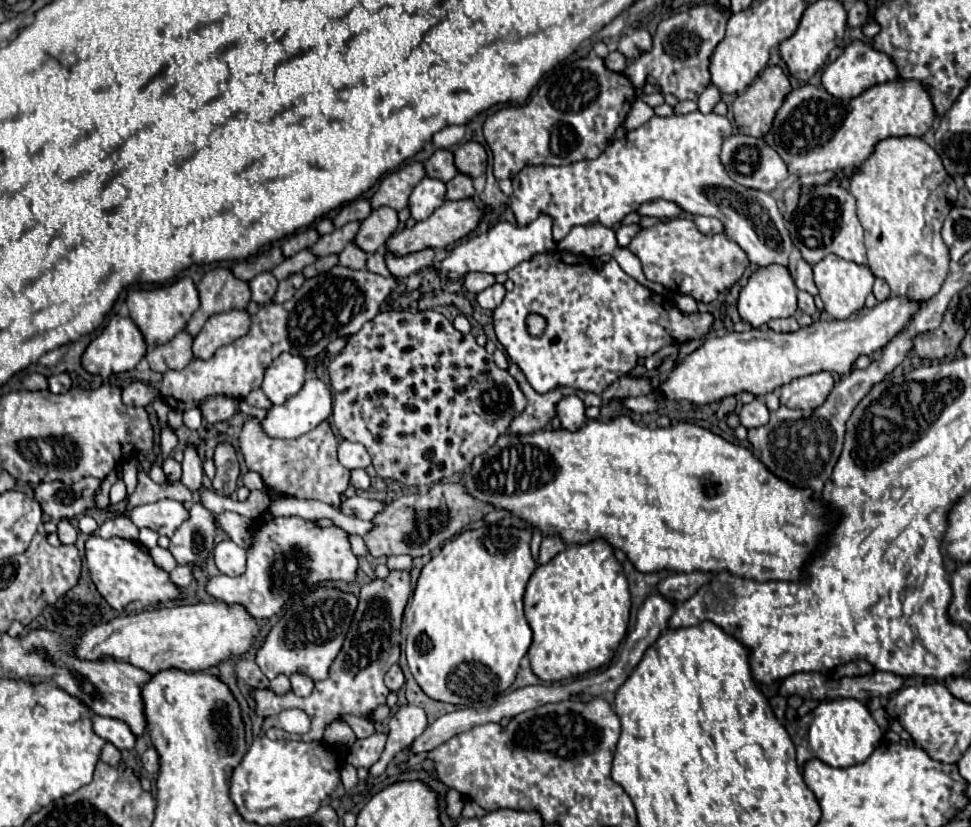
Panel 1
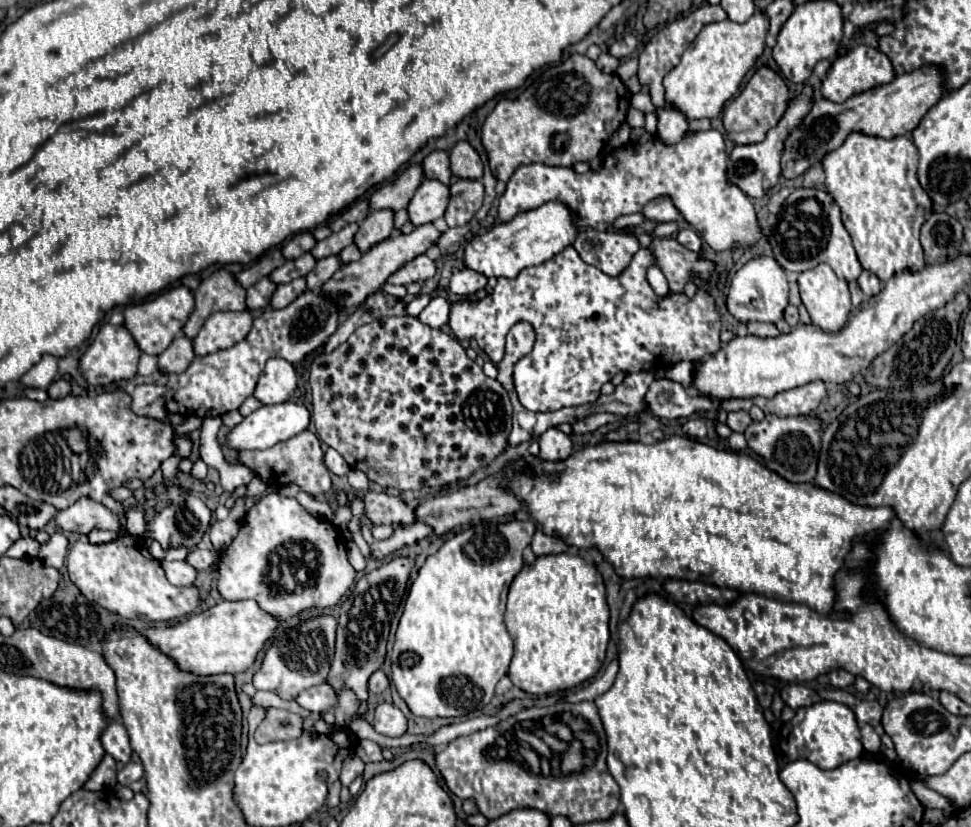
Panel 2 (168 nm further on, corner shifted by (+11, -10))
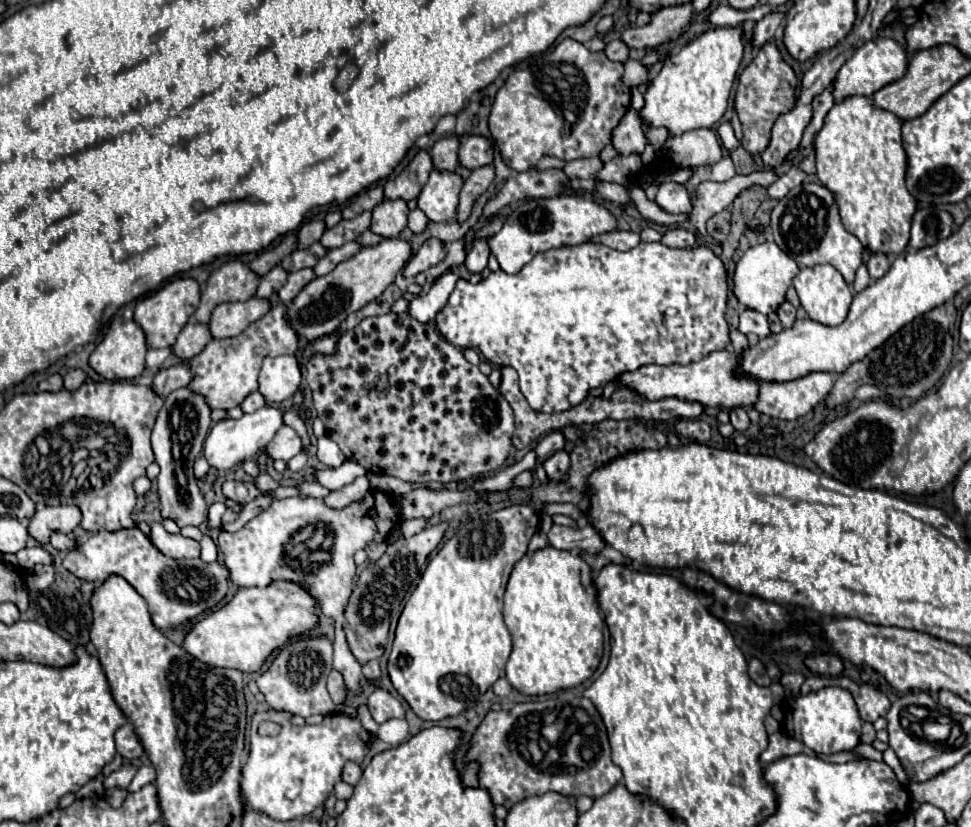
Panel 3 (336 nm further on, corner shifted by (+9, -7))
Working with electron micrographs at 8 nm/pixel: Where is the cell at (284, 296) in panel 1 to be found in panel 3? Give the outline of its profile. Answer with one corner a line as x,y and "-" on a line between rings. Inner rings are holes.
305,268
305,270
299,270
299,272
293,272
293,274
289,274
289,280
287,280
287,284
279,290
279,298
281,298
281,302
285,302
285,304
289,304
311,280
315,278
315,274
313,274
313,270
311,268

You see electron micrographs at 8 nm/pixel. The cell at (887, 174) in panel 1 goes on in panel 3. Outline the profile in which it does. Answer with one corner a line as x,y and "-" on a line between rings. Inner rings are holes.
849,96
829,110
823,128
815,138
815,152
817,178
825,188
833,192
845,230
855,234
859,242
873,254
901,254
907,248
911,220
917,212
917,200
911,196
911,192
907,192
905,184
907,152
901,140
901,120
891,112
875,108
873,100
867,96

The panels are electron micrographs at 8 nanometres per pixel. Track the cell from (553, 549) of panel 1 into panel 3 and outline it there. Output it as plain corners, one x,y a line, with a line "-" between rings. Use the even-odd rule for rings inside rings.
553,524
551,530
547,532
547,540
549,546
557,550
587,550
593,554
601,552
601,548
605,546
603,538
597,534
595,528
591,528
591,524
577,530

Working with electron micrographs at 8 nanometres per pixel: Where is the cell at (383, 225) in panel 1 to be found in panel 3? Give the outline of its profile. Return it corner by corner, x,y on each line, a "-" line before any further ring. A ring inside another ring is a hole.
383,200
373,208
373,220
369,230
381,238
397,238
407,226
407,204
403,200

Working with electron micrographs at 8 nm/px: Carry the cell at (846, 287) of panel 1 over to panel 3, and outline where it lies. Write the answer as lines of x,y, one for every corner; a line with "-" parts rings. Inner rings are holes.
831,264
801,268
799,274
793,278
793,286
795,286
795,290
801,298
801,306
811,316
811,320
815,320
819,324
835,326
835,324
841,324
847,318
853,294
851,294
851,288
847,286
847,282
843,280
843,276
839,276
837,268
833,268

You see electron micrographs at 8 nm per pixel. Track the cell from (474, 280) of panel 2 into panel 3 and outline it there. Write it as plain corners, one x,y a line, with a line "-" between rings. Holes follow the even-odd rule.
477,240
473,244
473,250
467,254
465,258
465,266
469,270
469,274
481,274
487,268
487,258
489,258
489,248
487,248
487,240

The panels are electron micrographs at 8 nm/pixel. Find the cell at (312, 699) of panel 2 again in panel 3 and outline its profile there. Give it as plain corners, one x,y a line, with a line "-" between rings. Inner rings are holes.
333,670
329,674
327,690
329,690
329,694
331,694
335,704
343,704
343,700
345,700
345,684
343,684
343,676
337,670

